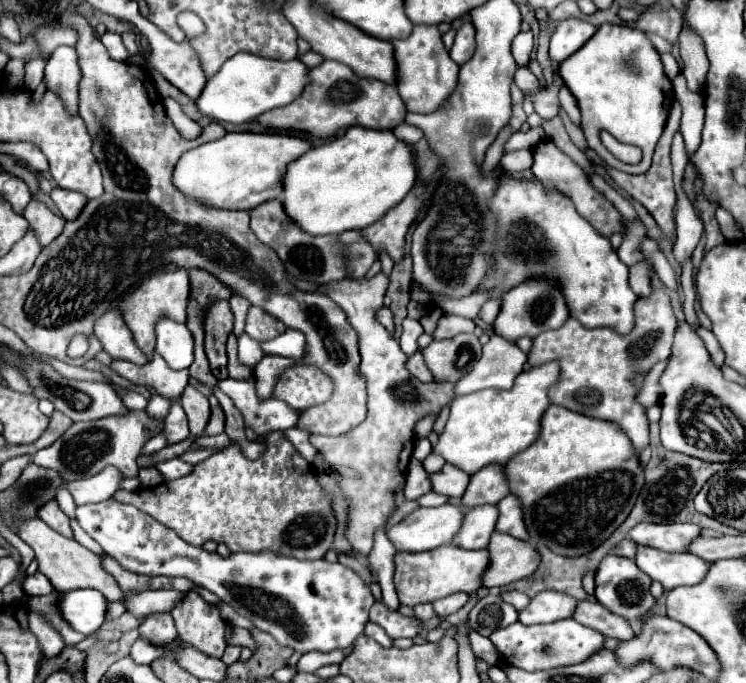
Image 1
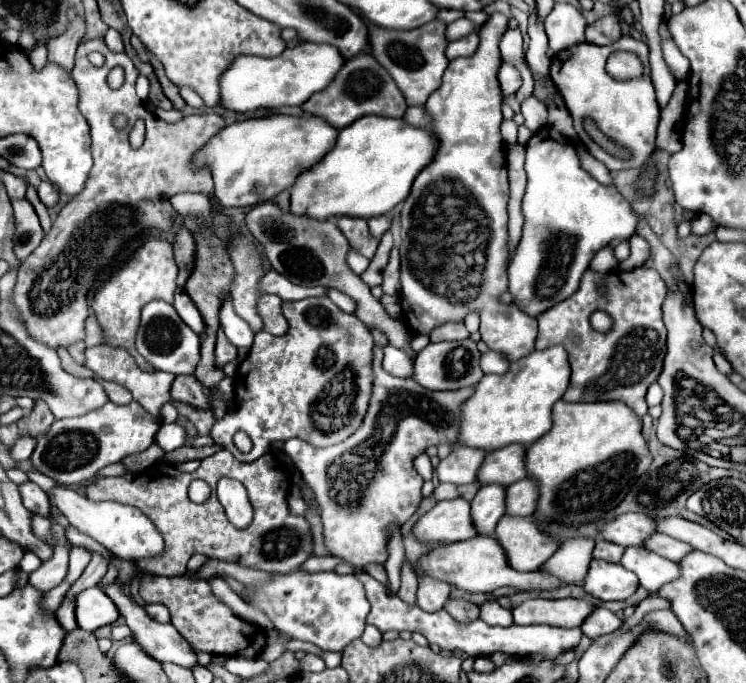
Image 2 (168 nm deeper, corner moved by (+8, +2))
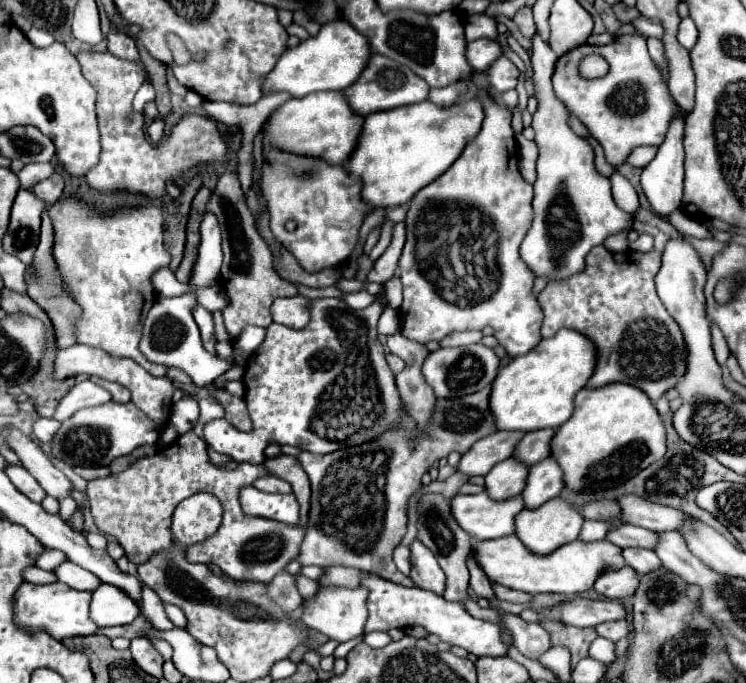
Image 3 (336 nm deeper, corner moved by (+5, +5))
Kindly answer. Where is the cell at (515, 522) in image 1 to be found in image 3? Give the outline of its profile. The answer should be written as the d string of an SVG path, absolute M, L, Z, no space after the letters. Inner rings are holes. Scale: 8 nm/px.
M545 458L537 466L529 468L527 484L521 496L525 498L525 508L535 510L547 500L559 496L563 490L563 472L553 458Z

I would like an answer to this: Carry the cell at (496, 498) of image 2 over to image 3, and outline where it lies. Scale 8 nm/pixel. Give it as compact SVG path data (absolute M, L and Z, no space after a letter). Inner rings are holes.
M507 458L491 468L491 472L485 476L485 492L493 500L505 500L513 498L523 492L527 478L527 468L519 464L513 458Z

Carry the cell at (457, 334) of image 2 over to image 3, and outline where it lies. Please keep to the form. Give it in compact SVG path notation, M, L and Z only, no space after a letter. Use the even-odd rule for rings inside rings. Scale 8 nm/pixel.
M465 330L465 332L447 334L439 344L441 344L441 346L467 346L467 344L481 342L481 338L483 338L481 332L477 332L477 330Z

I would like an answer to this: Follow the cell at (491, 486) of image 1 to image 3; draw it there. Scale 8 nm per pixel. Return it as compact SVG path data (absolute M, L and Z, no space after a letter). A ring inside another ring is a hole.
M535 430L535 432L527 432L521 442L515 446L513 458L517 458L517 462L521 462L523 466L531 468L533 464L545 460L551 452L549 452L549 442L553 438L555 430Z

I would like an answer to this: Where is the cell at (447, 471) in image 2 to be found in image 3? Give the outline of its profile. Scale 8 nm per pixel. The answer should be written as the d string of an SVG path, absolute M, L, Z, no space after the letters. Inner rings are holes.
M497 432L477 440L459 460L457 472L467 476L485 476L497 462L513 454L515 444L521 440L523 432Z

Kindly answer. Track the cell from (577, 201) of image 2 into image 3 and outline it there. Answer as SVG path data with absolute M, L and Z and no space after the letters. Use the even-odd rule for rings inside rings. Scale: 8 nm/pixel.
M535 32L531 40L531 66L535 72L535 98L539 100L539 108L533 114L533 130L535 130L535 144L539 146L539 160L537 160L537 180L533 184L533 220L531 228L521 244L521 260L533 270L535 278L547 278L547 282L563 282L571 278L573 274L579 274L585 268L585 256L591 252L591 248L603 244L609 236L619 234L623 230L635 230L637 218L633 214L623 212L611 196L611 184L609 178L601 176L593 162L593 148L583 140L581 136L573 134L573 130L567 124L567 110L563 102L559 102L551 88L551 76L555 70L557 54L541 40L541 34Z

